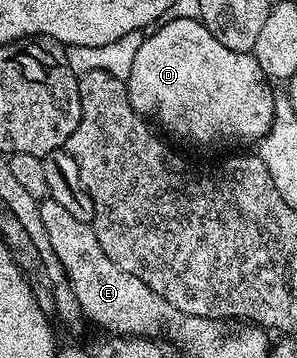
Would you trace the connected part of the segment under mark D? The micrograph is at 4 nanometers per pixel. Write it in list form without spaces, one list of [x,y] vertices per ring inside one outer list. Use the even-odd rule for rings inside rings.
[[[200,18],[171,21],[169,25],[164,25],[163,28],[160,28],[155,36],[145,37],[143,45],[139,45],[139,49],[133,58],[127,86],[129,88],[129,103],[136,109],[138,115],[145,116],[146,120],[152,121],[154,124],[162,123],[171,134],[178,135],[179,138],[186,139],[189,143],[198,143],[201,147],[213,147],[216,143],[221,142],[253,143],[253,145],[257,145],[260,144],[262,137],[269,132],[273,124],[275,91],[269,88],[271,86],[270,80],[266,78],[256,57],[247,51],[227,49],[227,45],[223,45],[223,41],[215,41],[215,37],[201,22]]]

